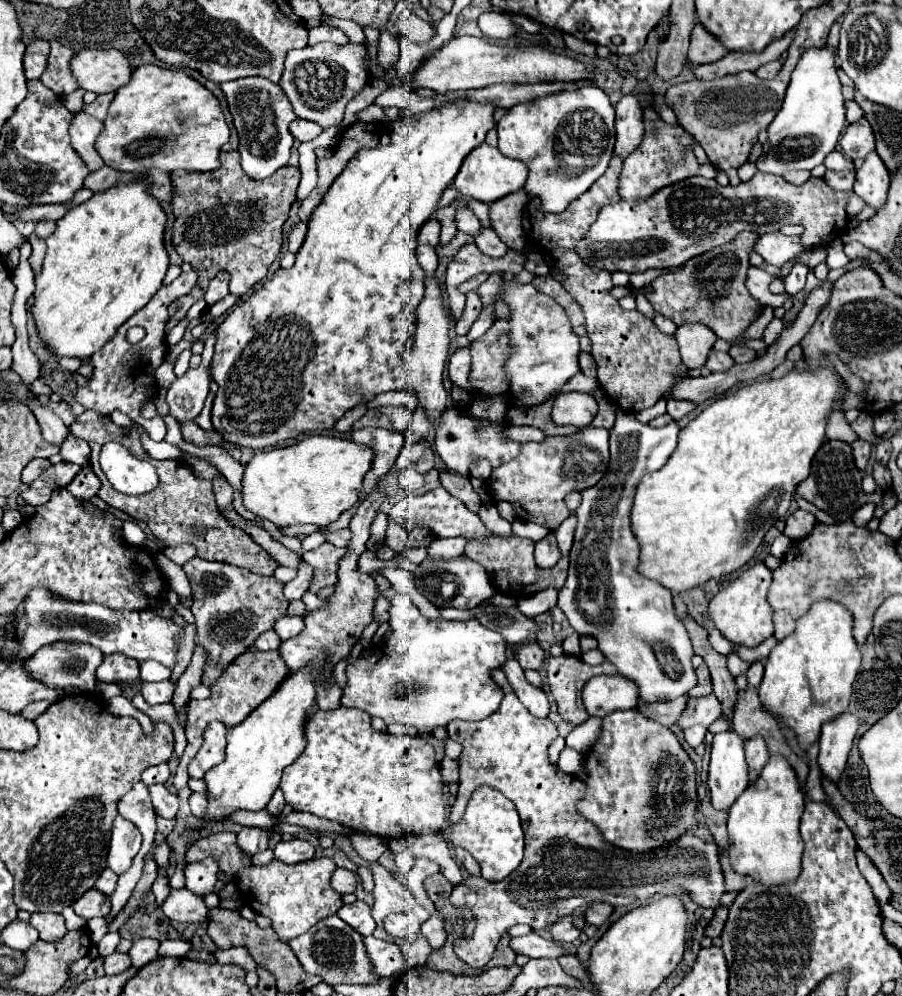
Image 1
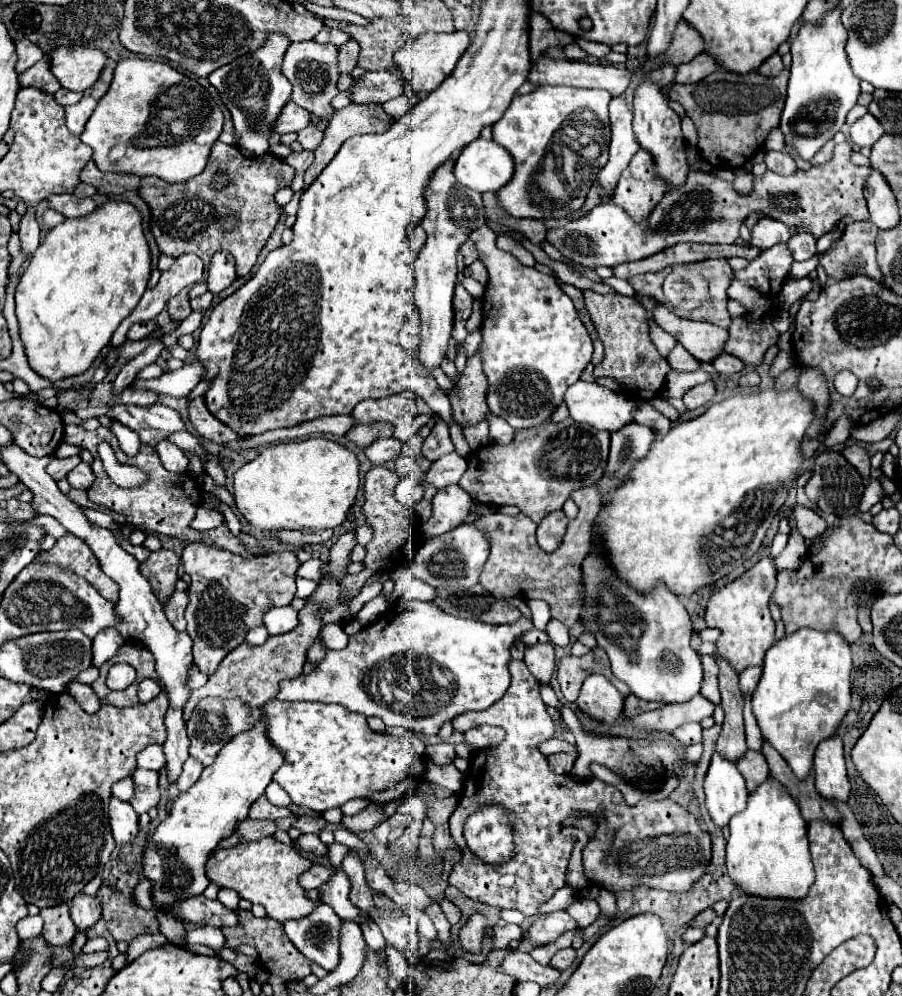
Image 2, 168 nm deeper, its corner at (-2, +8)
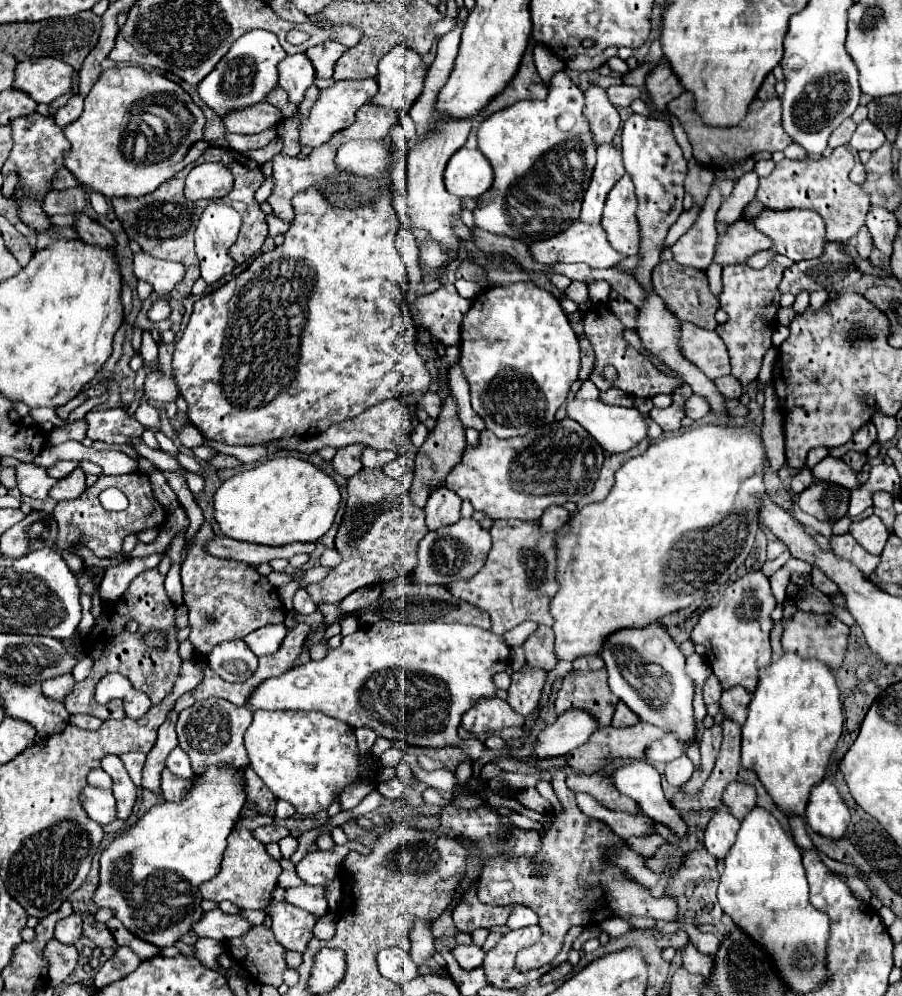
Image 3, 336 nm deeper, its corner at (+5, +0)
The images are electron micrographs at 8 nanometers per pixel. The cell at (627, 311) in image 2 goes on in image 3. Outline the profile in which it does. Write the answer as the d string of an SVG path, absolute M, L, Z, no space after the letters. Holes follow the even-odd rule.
M596 307L596 309L586 311L586 315L584 315L584 333L586 333L586 337L592 343L594 353L596 353L596 361L594 361L594 369L590 373L590 381L600 391L608 391L610 387L618 387L618 389L622 389L624 393L628 393L632 397L654 397L658 393L668 393L668 395L674 393L674 389L678 389L682 385L682 381L678 381L674 377L668 377L666 373L658 371L644 355L640 355L632 345L628 345L622 337L622 329L624 329L624 325L608 309ZM608 363L614 365L616 371L618 371L618 379L614 383L608 383L602 377L602 369Z

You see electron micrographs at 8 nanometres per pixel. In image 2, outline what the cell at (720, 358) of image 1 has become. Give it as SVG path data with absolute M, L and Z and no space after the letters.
M721 353L721 357L717 357L713 361L713 367L717 373L725 373L725 375L733 375L733 373L739 373L745 369L743 361L739 357L729 355L729 353Z

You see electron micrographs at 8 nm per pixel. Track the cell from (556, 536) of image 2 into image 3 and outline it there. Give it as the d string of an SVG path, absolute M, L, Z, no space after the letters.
M552 505L550 509L546 509L546 513L540 519L540 527L542 531L558 531L566 521L570 519L570 513L560 507L560 505Z

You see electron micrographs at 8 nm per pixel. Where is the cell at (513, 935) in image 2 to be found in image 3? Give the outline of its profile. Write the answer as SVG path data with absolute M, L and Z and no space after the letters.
M458 945L452 949L452 953L454 953L454 959L458 961L458 965L462 965L462 969L466 969L466 971L476 969L486 955L478 945Z

